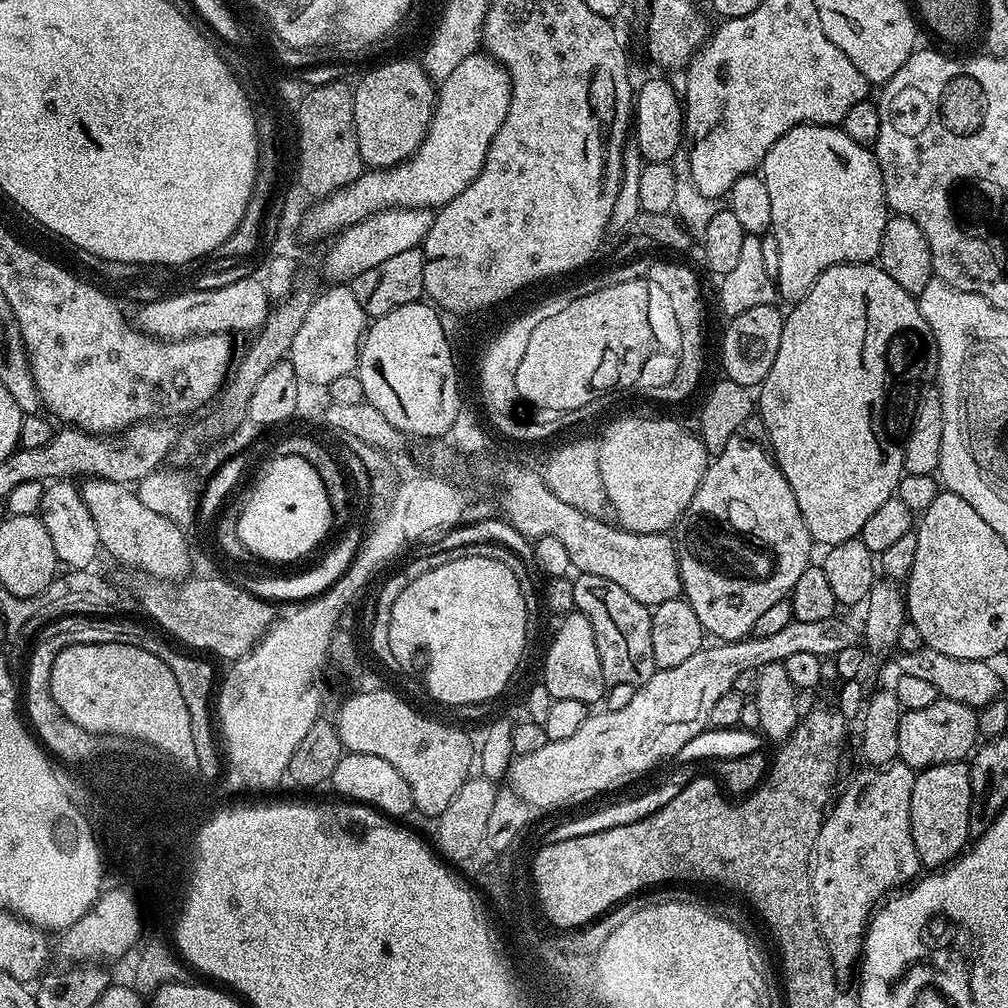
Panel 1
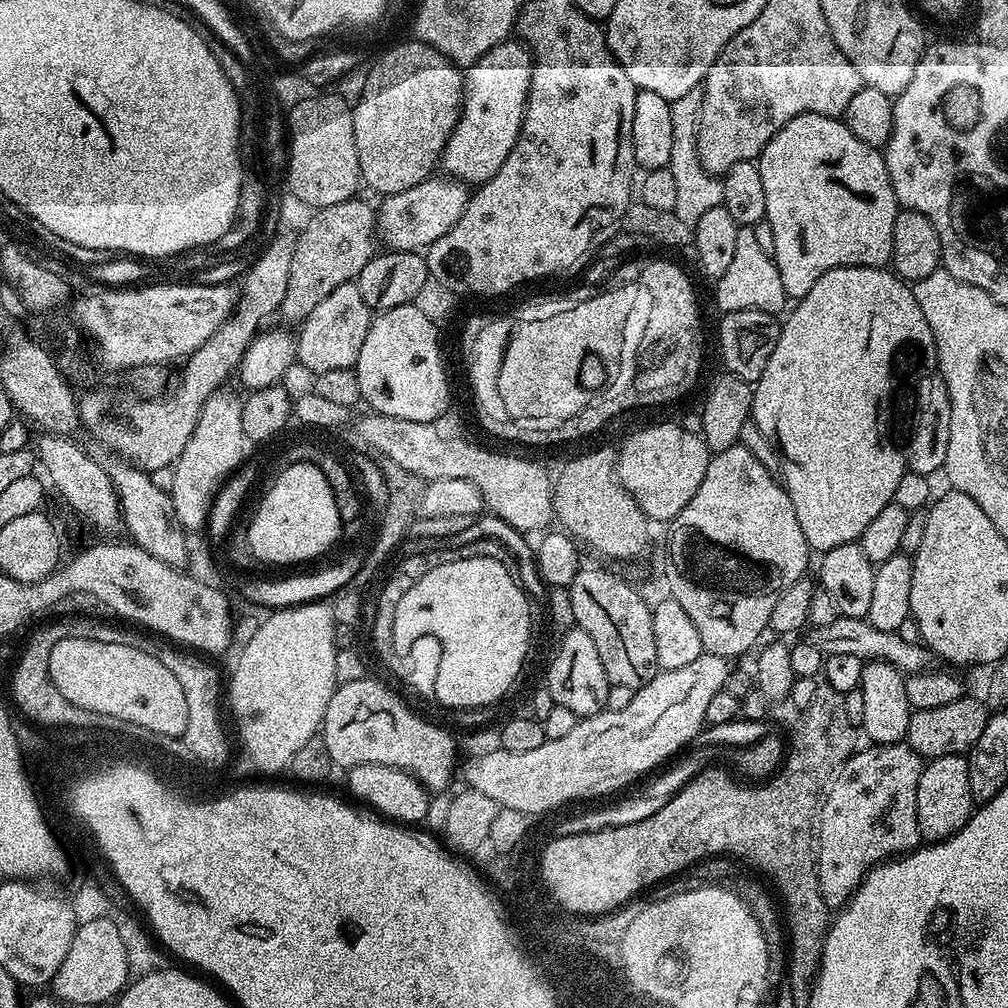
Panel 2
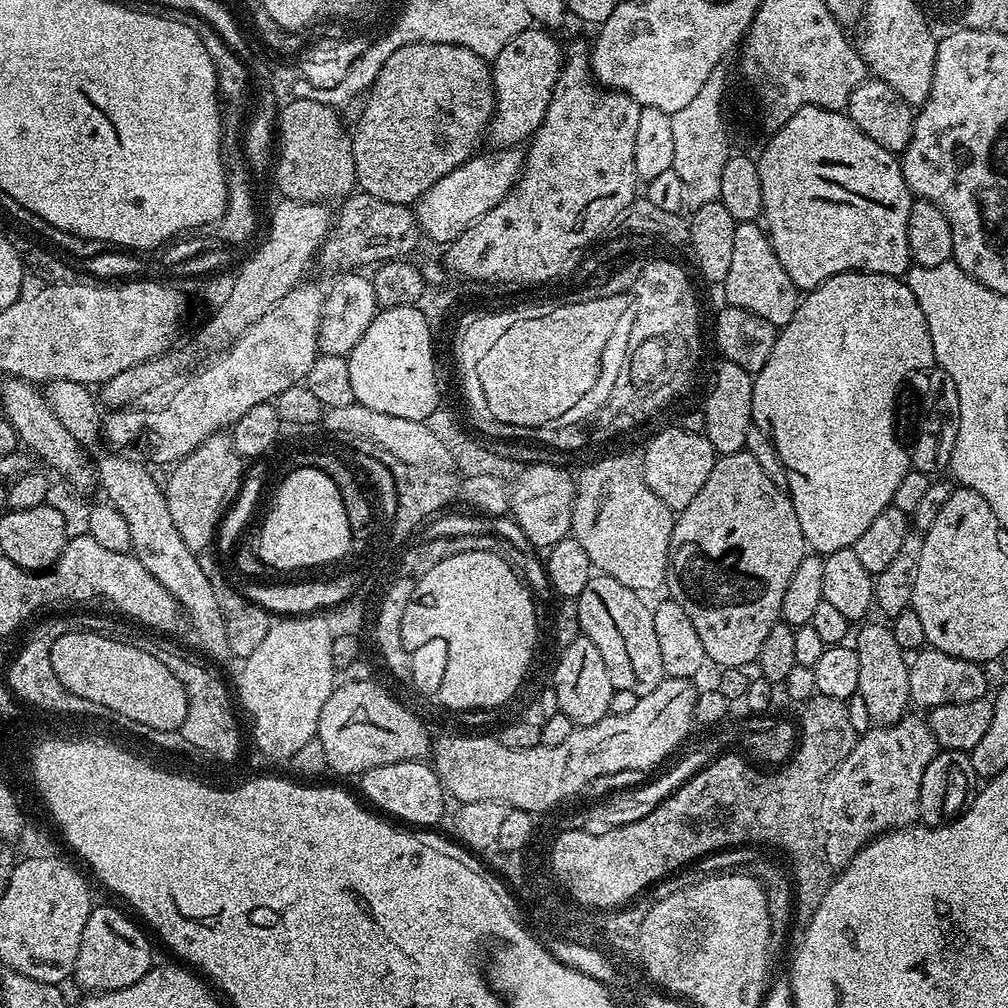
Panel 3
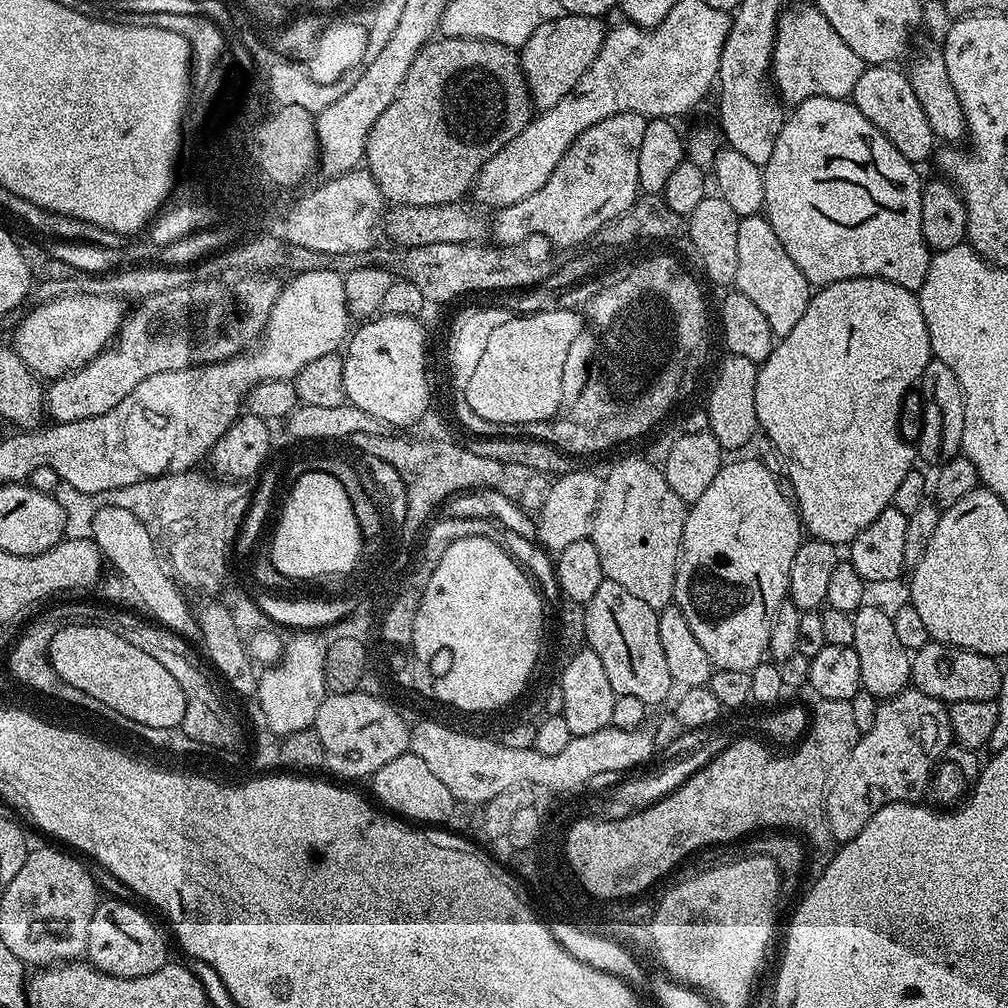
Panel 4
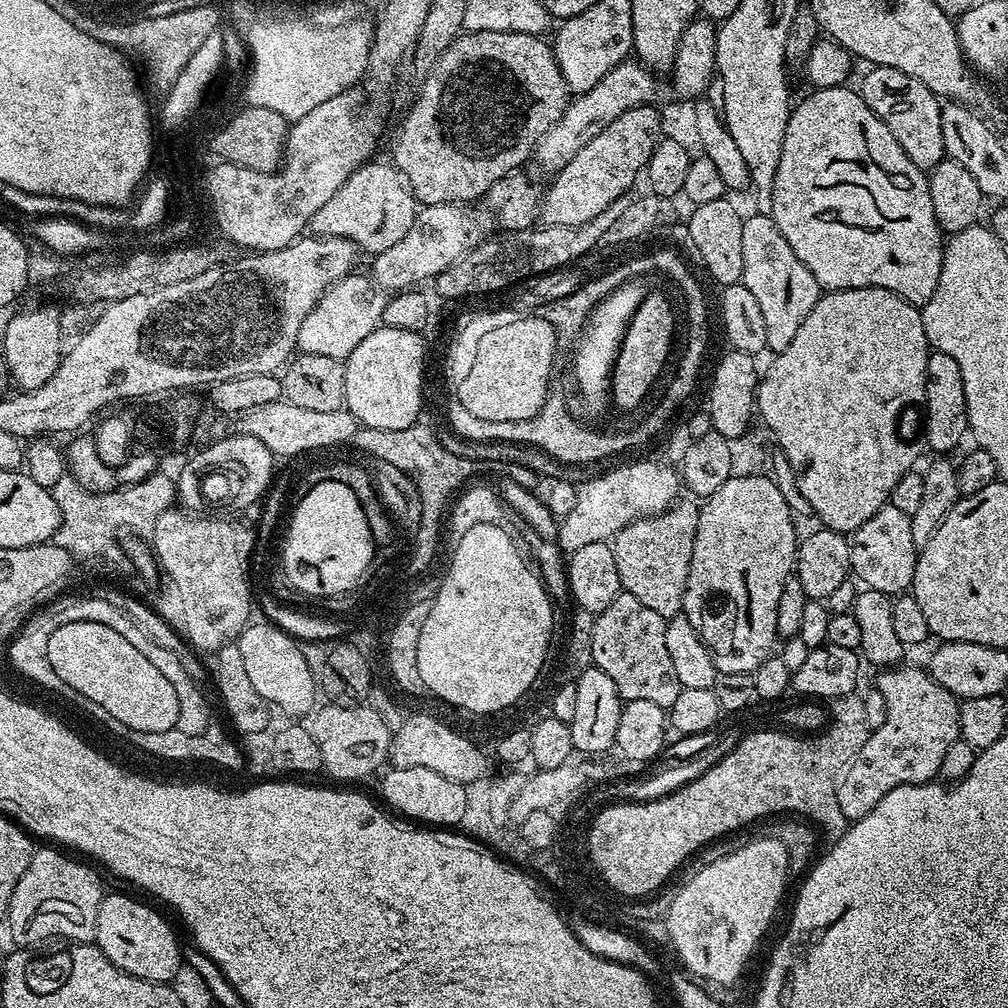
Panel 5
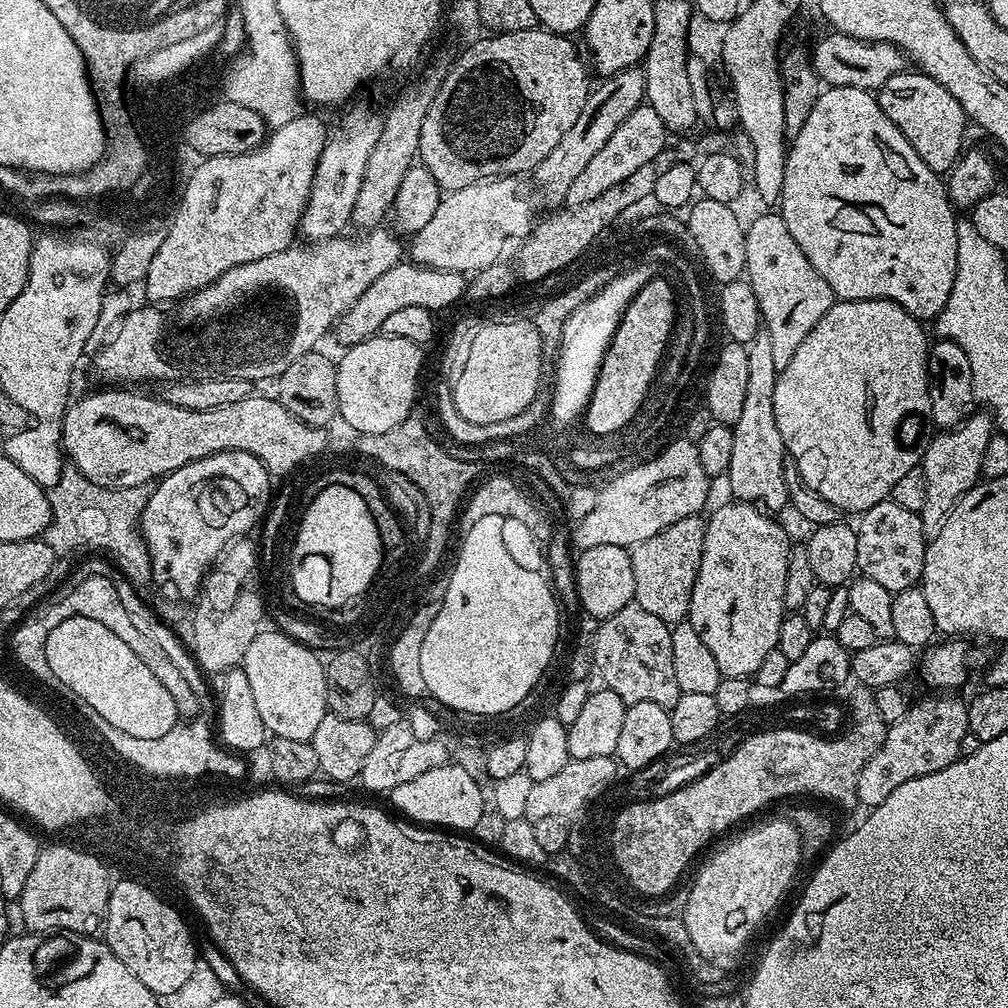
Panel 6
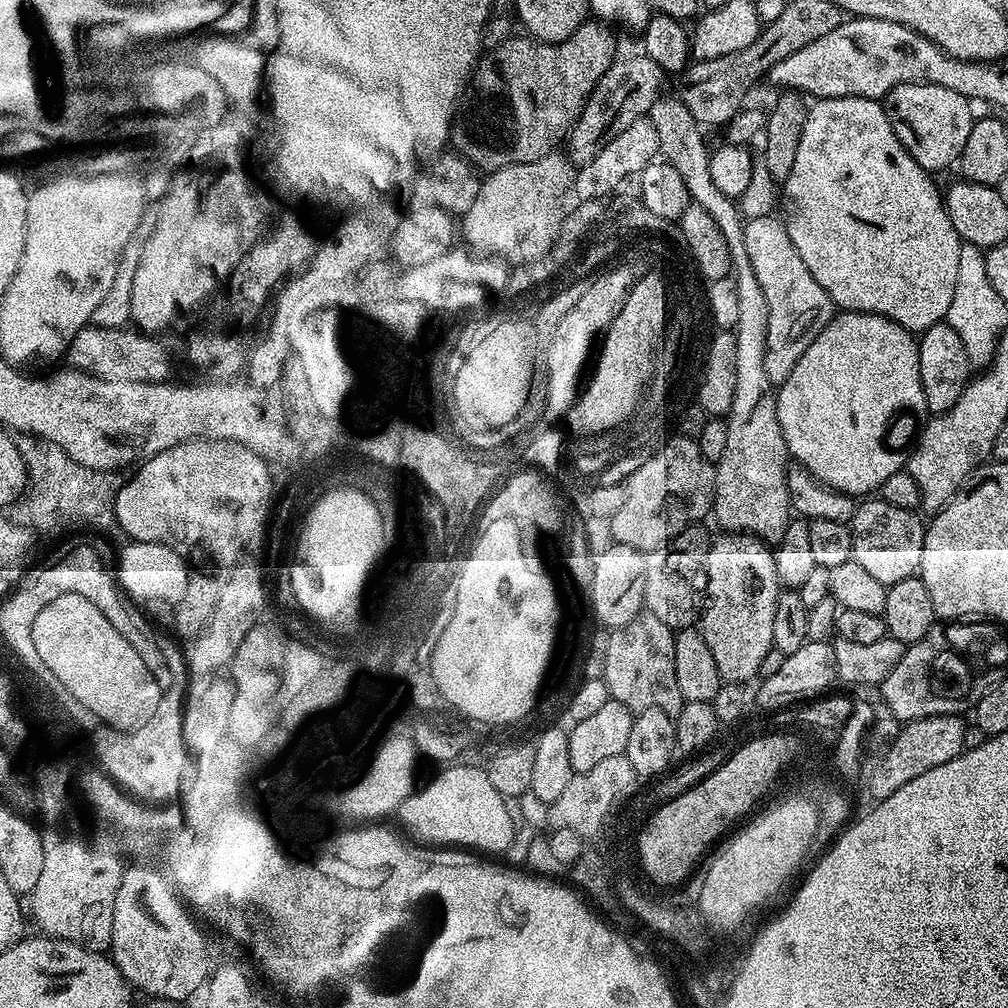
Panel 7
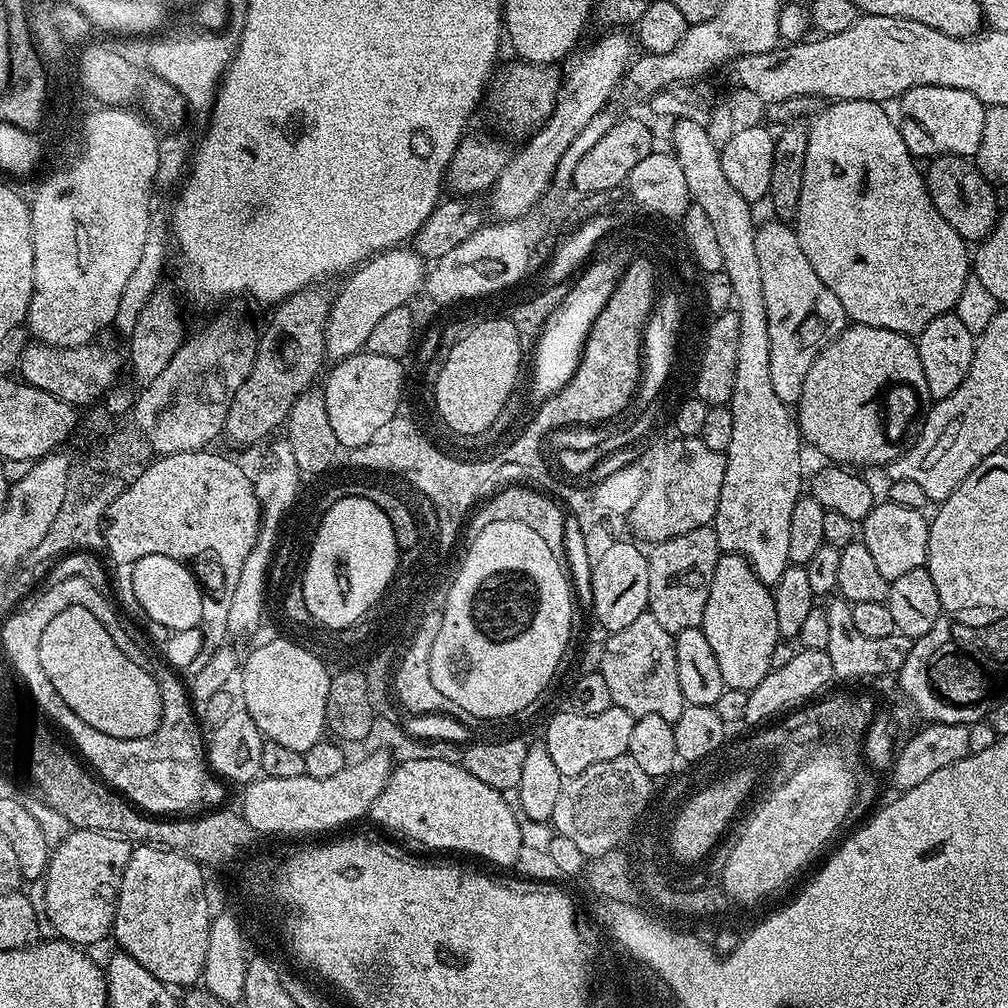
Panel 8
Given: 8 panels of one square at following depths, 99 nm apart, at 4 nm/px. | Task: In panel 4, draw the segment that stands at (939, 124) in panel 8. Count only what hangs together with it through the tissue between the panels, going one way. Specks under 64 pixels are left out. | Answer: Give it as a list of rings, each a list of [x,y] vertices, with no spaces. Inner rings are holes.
[[[873,64],[865,67],[862,78],[854,86],[850,97],[852,105],[862,110],[862,115],[870,118],[870,122],[892,143],[894,150],[902,154],[911,164],[923,165],[924,159],[931,157],[937,138],[932,133],[930,122],[926,118],[926,110],[922,110],[922,102],[918,102],[918,94],[914,94],[914,86],[910,86],[907,71],[898,69],[892,64]]]

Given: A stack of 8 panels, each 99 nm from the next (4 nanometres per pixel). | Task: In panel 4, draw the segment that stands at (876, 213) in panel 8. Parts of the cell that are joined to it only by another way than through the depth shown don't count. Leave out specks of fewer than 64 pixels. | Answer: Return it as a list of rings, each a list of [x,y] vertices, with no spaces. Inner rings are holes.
[[[806,98],[806,102],[795,105],[787,113],[774,142],[774,150],[769,161],[763,166],[764,170],[764,207],[763,215],[767,216],[774,234],[778,234],[778,242],[782,242],[782,250],[790,254],[794,266],[802,270],[802,274],[813,286],[823,286],[842,282],[850,278],[862,278],[863,276],[881,276],[884,280],[894,282],[906,290],[919,293],[922,282],[926,282],[926,272],[933,258],[933,253],[928,247],[922,234],[922,179],[918,173],[917,165],[911,164],[894,146],[884,137],[882,130],[878,130],[870,122],[870,118],[862,115],[852,105],[851,99],[845,98]]]

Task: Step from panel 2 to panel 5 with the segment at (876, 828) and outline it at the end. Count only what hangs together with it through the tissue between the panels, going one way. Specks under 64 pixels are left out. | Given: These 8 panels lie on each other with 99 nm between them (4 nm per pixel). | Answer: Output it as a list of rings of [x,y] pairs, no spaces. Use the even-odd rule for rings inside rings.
[[[907,664],[885,667],[881,671],[884,673],[874,680],[875,687],[880,689],[882,698],[886,698],[886,722],[869,731],[862,750],[858,750],[858,754],[845,768],[836,786],[838,806],[850,822],[870,814],[870,810],[874,810],[874,806],[878,806],[878,802],[882,802],[882,798],[898,786],[927,784],[935,781],[939,777],[946,750],[950,750],[950,746],[954,746],[954,742],[960,739],[958,697],[950,694],[950,690],[946,690],[946,686],[939,684],[923,667],[915,668],[914,665]]]

